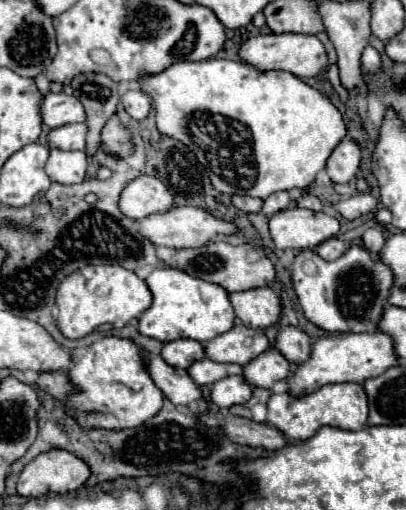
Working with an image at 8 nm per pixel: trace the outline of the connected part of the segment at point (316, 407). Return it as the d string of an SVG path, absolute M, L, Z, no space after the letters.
M337 383L321 387L319 391L303 397L291 397L287 393L271 395L267 403L267 425L279 429L293 441L305 441L323 425L341 427L347 431L359 431L367 425L367 393L357 383Z

